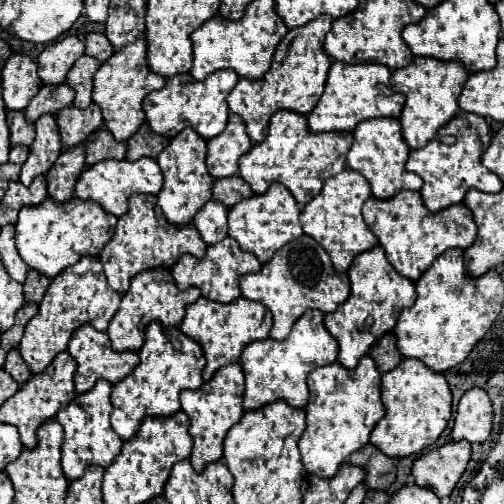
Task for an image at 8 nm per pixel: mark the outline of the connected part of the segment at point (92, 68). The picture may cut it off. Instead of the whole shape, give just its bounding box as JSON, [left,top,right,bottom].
[66,55,100,109]

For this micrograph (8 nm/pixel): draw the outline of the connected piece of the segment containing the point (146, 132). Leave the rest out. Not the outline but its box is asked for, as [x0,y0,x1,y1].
[126,123,168,161]

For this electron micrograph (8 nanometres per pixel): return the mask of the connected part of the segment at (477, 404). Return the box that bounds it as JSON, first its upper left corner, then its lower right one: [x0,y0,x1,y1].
[452,387,492,443]

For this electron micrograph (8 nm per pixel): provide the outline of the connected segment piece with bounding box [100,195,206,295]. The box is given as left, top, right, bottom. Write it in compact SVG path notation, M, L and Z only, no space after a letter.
M132 195L130 197L130 211L118 219L116 231L112 241L102 249L100 261L104 265L104 273L108 279L108 285L124 295L130 287L130 279L146 269L166 267L170 269L182 255L194 255L196 259L202 259L206 255L206 243L194 229L194 225L182 225L174 227L164 217L162 209L156 203L154 195Z

